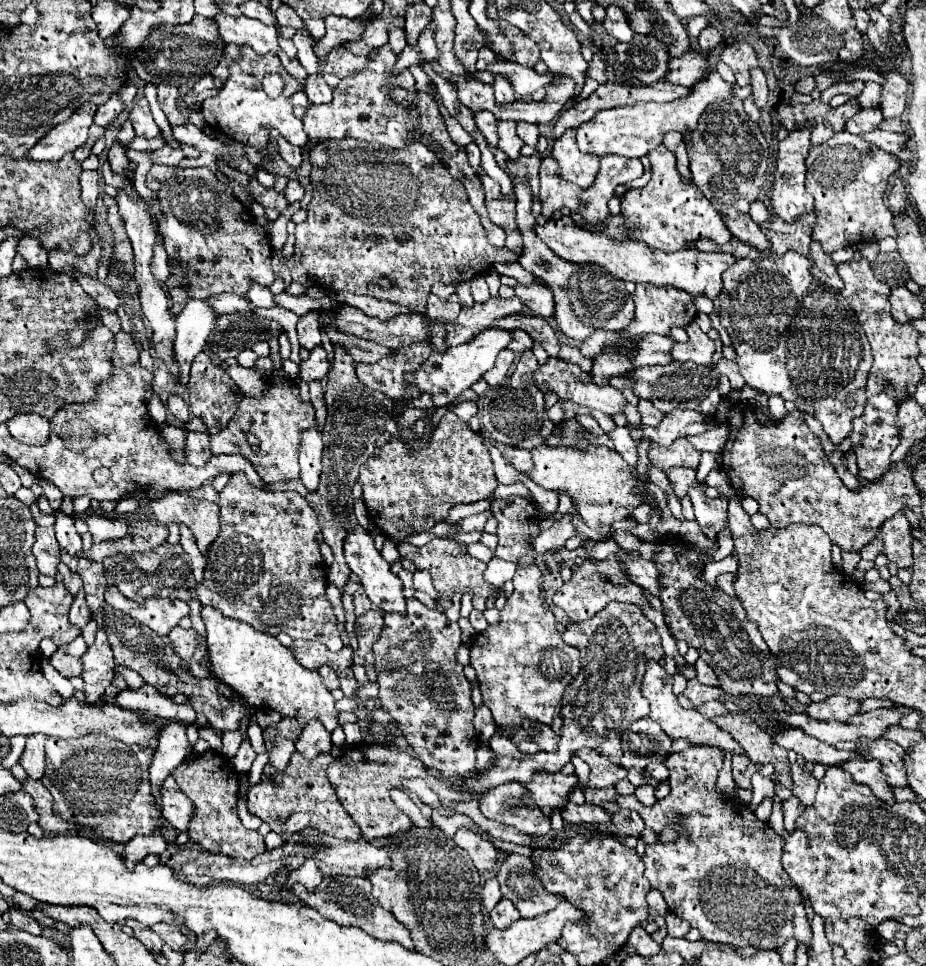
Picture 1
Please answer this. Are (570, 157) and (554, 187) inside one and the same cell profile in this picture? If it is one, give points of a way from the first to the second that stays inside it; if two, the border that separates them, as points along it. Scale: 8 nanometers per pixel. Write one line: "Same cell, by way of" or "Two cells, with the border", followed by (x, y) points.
Two cells, with the border (551, 152), (552, 156), (557, 160), (557, 165), (559, 165), (561, 179), (585, 189)

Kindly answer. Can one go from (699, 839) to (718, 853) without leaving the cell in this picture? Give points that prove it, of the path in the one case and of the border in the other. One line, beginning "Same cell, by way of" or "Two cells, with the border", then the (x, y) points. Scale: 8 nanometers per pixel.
Same cell, by way of (711, 853)

